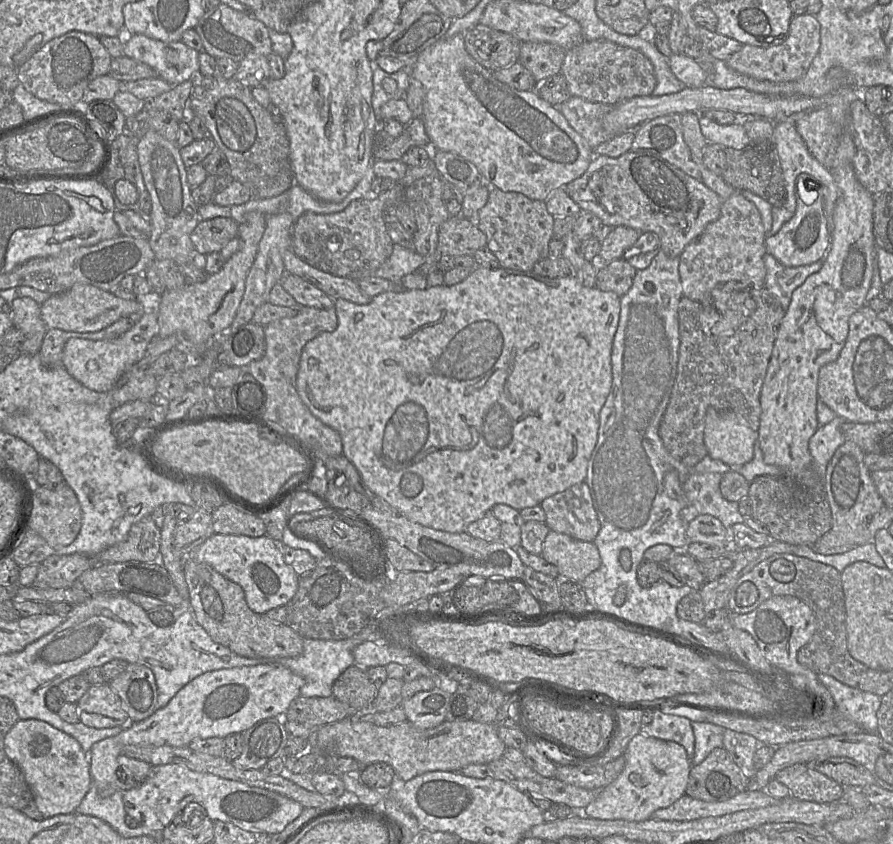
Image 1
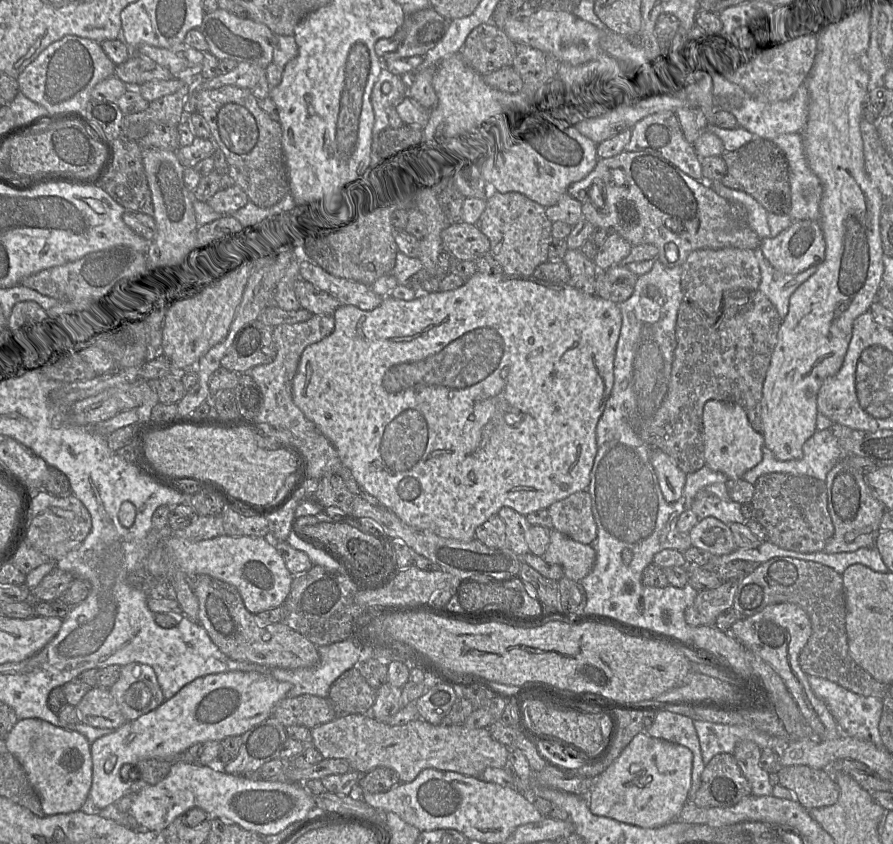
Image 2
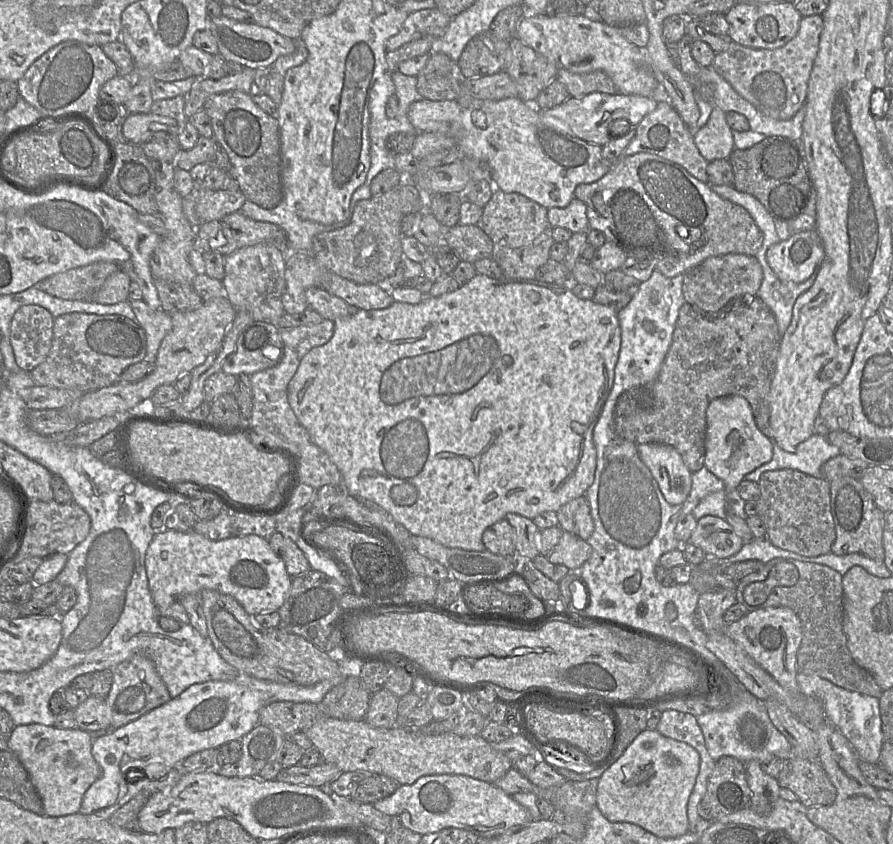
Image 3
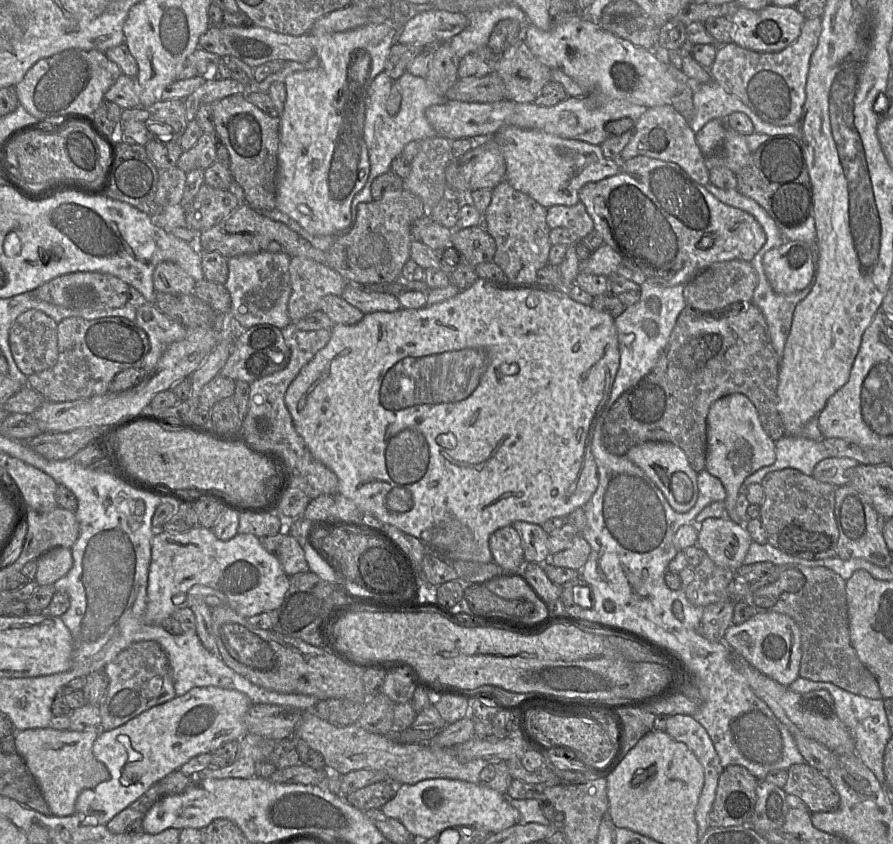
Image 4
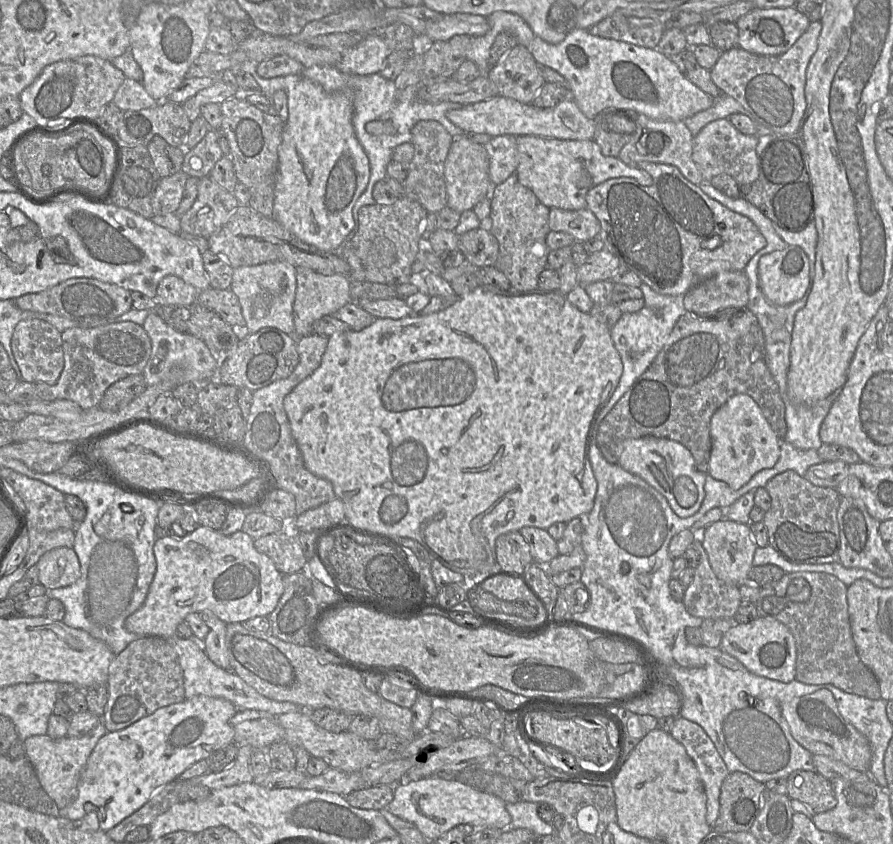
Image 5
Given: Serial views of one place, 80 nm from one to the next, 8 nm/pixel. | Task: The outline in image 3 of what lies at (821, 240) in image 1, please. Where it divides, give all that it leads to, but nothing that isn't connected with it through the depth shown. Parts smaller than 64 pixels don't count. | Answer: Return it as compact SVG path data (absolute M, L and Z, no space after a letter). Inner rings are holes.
M815 229L793 233L766 252L766 261L775 275L781 281L793 283L807 280L823 258L823 244Z

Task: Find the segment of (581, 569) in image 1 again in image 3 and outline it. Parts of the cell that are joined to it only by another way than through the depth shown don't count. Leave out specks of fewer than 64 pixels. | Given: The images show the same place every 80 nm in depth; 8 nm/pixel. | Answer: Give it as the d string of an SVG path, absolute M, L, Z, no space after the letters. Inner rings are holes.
M563 531L558 544L548 554L553 564L566 566L571 572L578 572L592 554L592 547L578 536Z

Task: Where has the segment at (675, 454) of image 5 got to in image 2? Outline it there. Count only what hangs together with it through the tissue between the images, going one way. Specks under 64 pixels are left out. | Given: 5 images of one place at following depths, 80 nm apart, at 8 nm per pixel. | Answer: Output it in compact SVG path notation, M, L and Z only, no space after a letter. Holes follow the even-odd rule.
M651 449L650 462L665 500L677 501L682 495L687 474L670 456L659 449Z

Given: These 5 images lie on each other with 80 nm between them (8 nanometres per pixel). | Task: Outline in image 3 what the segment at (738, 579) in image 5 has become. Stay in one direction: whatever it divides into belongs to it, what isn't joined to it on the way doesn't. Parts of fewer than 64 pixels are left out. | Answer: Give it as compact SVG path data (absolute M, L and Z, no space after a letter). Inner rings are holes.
M712 515L704 516L697 521L689 542L701 548L707 557L716 558L731 557L744 545L725 519Z

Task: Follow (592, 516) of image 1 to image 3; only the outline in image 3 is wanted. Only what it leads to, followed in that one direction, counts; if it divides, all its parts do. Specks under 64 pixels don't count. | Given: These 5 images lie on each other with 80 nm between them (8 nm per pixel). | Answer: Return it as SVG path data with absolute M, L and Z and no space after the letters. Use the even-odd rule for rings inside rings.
M585 495L575 497L556 511L559 526L587 541L594 531L590 505Z

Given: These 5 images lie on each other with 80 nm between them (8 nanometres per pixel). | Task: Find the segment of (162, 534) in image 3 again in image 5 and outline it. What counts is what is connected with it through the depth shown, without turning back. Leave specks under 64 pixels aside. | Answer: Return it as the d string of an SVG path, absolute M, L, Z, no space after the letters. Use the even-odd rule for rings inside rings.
M200 525L183 536L165 535L156 539L153 552L156 570L142 606L124 622L126 630L142 637L170 638L177 627L192 612L210 610L225 623L244 623L257 616L268 616L284 593L283 574L267 555L254 547L254 539L243 531L226 536L220 531Z

